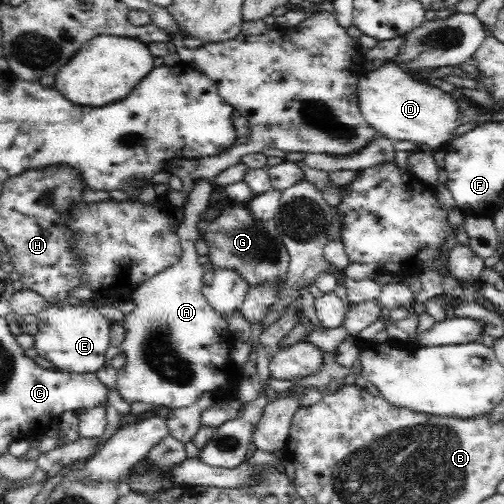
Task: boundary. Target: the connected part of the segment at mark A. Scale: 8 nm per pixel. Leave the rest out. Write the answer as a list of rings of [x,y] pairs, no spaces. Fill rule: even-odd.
[[[196,178],[188,192],[188,202],[183,208],[184,218],[175,230],[183,249],[182,259],[144,282],[144,285],[138,286],[132,294],[136,310],[125,315],[123,324],[127,334],[120,346],[127,363],[125,367],[118,369],[116,380],[116,393],[126,404],[143,402],[176,410],[194,403],[205,392],[211,392],[222,400],[231,398],[237,391],[237,383],[241,382],[238,381],[241,378],[240,366],[235,366],[228,358],[234,343],[232,330],[229,330],[226,321],[220,319],[220,315],[208,305],[202,295],[204,270],[203,265],[198,262],[196,249],[196,242],[200,237],[198,220],[201,212],[208,208],[208,198],[214,192],[214,186],[213,180],[209,178]]]

